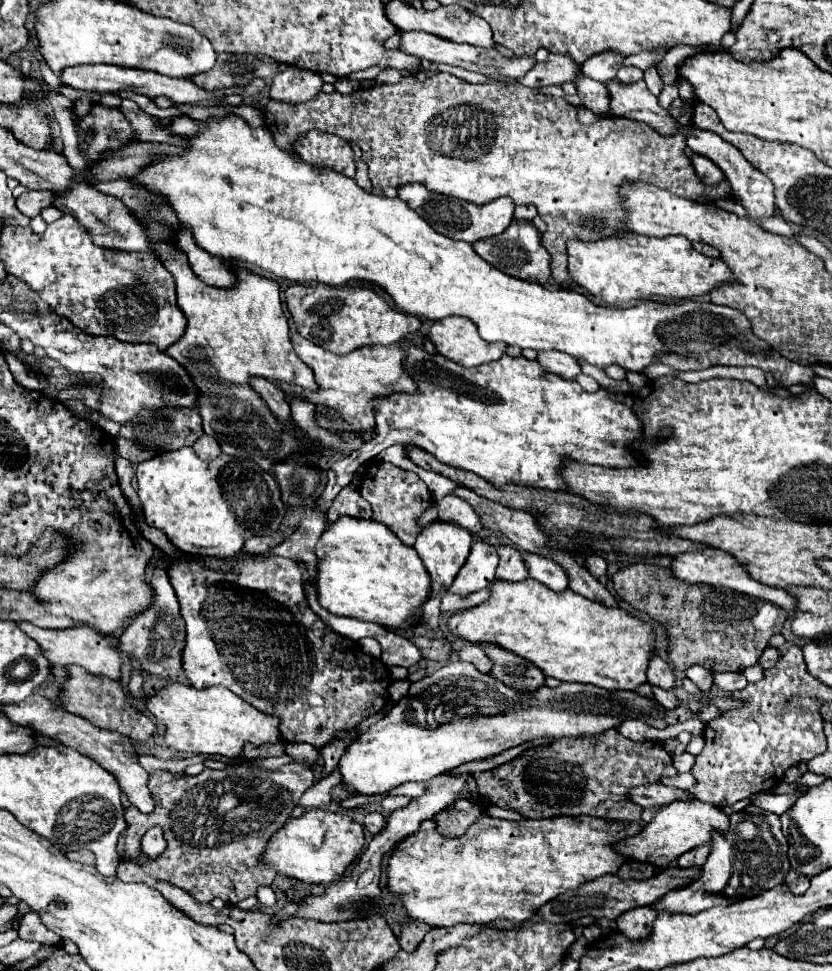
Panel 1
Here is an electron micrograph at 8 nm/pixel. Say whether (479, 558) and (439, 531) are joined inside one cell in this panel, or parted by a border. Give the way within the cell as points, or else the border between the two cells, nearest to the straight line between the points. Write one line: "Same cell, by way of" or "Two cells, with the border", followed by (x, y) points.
Two cells, with the border (447, 591), (452, 581), (455, 580), (456, 573), (459, 573), (464, 561), (467, 560), (468, 553), (470, 553), (471, 546), (476, 538)

